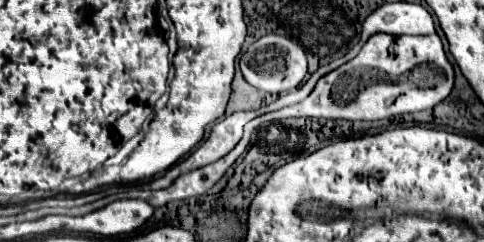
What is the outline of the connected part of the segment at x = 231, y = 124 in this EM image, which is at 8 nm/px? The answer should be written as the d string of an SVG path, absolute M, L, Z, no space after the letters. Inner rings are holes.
M278 96L276 102L262 106L260 110L254 112L234 112L230 116L226 116L224 120L218 120L212 126L212 132L208 136L206 142L202 142L186 160L182 160L174 170L178 174L202 168L206 164L212 164L216 160L220 160L222 156L226 156L242 138L242 128L246 122L250 122L254 116L260 116L264 112L272 112L272 110L280 110L282 106L288 106L290 102L284 102L282 96Z

